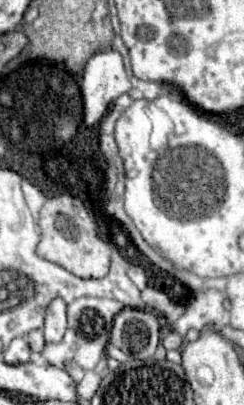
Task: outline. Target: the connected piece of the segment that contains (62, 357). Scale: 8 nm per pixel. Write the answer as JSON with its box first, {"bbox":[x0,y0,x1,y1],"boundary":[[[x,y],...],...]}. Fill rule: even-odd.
{"bbox":[44,297,124,369],"boundary":[[[80,297],[68,305],[68,331],[58,345],[48,345],[48,353],[44,349],[44,357],[52,365],[62,365],[64,361],[74,361],[82,369],[94,369],[94,365],[102,359],[104,347],[110,337],[112,319],[116,313],[124,309],[122,303],[112,299],[96,299],[96,297]]]}

